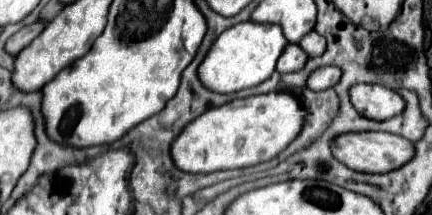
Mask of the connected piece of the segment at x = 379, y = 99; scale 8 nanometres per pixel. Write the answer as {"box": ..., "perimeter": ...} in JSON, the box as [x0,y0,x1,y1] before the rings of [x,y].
{"box":[351,84,405,120],"perimeter":[[[357,84],[351,88],[353,106],[371,120],[387,120],[405,110],[405,100],[381,84]]]}

